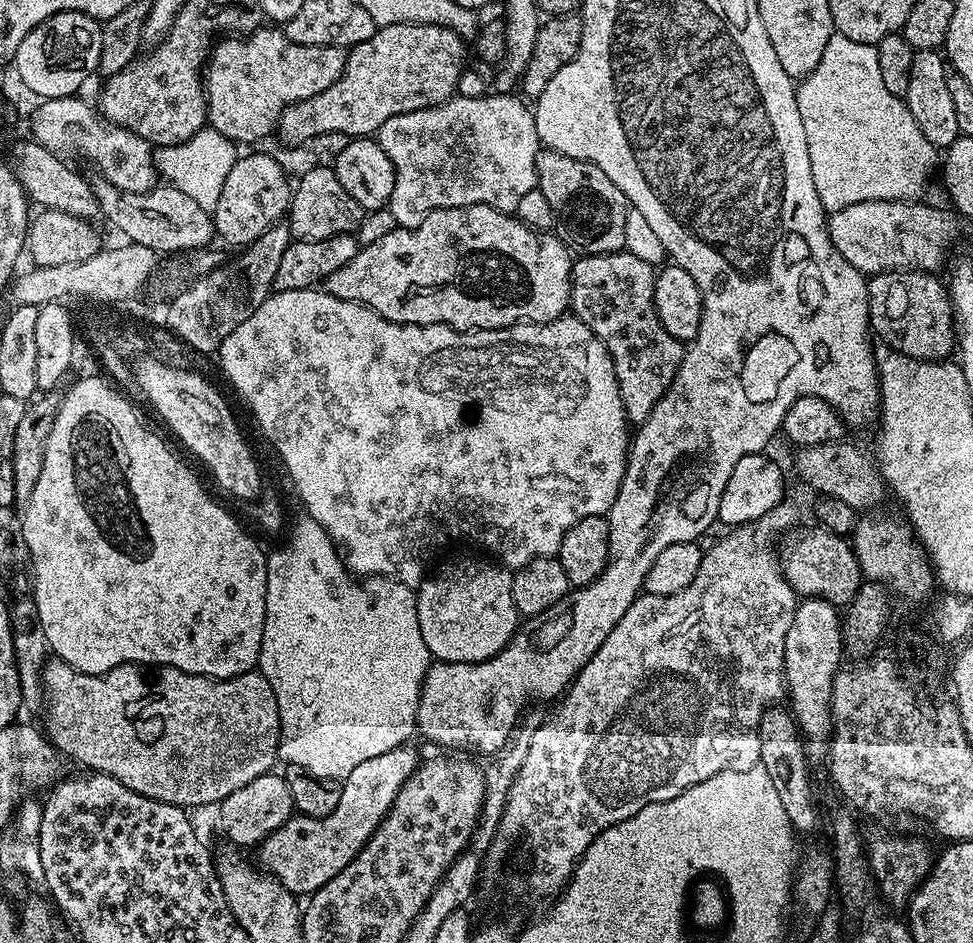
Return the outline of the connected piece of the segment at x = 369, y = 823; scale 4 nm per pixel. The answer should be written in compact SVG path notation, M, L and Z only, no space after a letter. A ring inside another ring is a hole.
M412 746L395 748L386 754L378 754L378 758L370 758L370 762L354 766L342 781L341 801L332 814L326 817L293 815L259 845L259 863L263 871L294 894L311 894L326 886L334 874L346 870L346 866L350 866L350 862L363 850L392 809L398 790L402 790L417 767L418 759Z

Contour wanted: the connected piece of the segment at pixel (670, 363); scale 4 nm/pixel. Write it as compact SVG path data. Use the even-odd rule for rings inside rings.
M627 250L597 256L581 255L572 266L572 289L568 299L571 315L590 326L590 330L594 330L594 334L612 355L624 409L629 421L636 426L644 423L650 410L654 410L666 389L674 382L686 351L681 340L674 338L674 334L670 334L670 330L666 330L658 318L658 310L654 306L656 273L657 269L653 265L642 262L642 258L634 258L634 254Z

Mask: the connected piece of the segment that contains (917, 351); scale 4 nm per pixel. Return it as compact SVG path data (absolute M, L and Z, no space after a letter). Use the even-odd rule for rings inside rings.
M877 272L868 280L868 323L893 353L937 362L953 355L957 343L952 297L936 278L926 272Z

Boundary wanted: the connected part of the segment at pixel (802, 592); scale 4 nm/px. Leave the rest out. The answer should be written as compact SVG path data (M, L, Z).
M823 526L815 527L809 532L797 531L797 536L785 546L784 556L782 552L784 578L790 582L797 597L821 596L831 604L847 606L858 594L862 583L856 550L845 537L827 532Z

